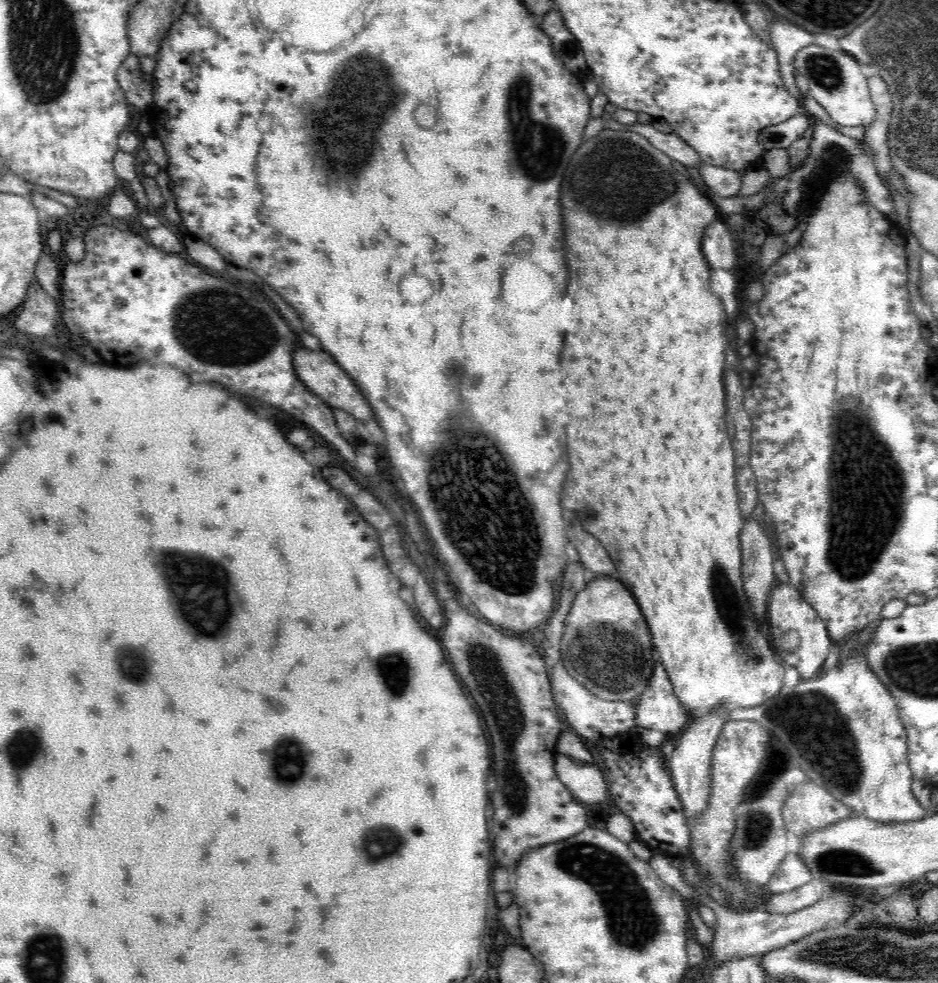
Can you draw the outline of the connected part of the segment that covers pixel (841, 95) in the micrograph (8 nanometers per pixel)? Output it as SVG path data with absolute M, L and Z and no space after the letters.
M806 46L794 58L795 70L807 80L809 96L814 98L830 118L840 126L868 126L876 120L876 107L872 102L867 78L860 71L860 63L843 50L822 46Z

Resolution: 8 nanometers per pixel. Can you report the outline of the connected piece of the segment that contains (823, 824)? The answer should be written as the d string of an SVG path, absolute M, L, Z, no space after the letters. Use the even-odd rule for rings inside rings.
M807 780L797 784L786 798L782 816L787 831L802 839L855 814L823 786Z

